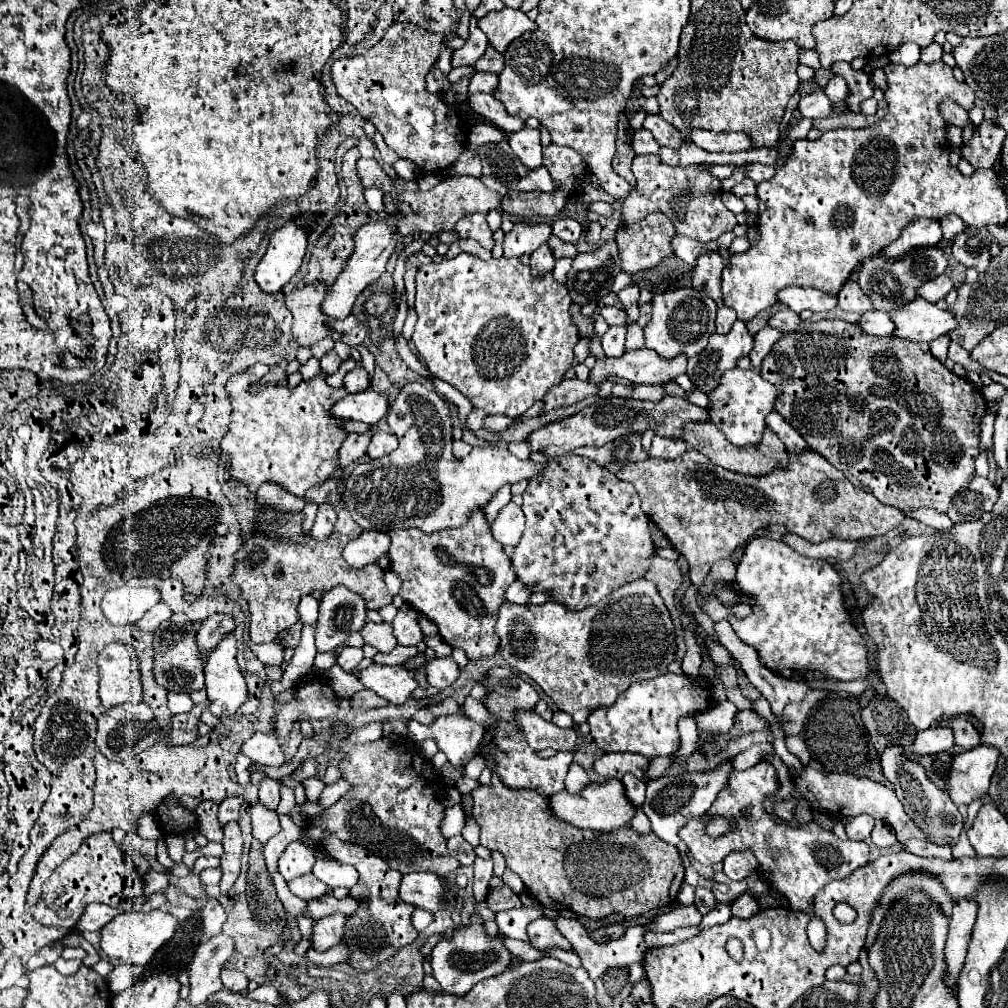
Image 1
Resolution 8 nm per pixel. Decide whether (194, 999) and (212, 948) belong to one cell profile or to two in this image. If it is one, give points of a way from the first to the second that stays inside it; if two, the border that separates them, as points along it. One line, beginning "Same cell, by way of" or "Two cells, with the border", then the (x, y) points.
Same cell, by way of (201, 971)

